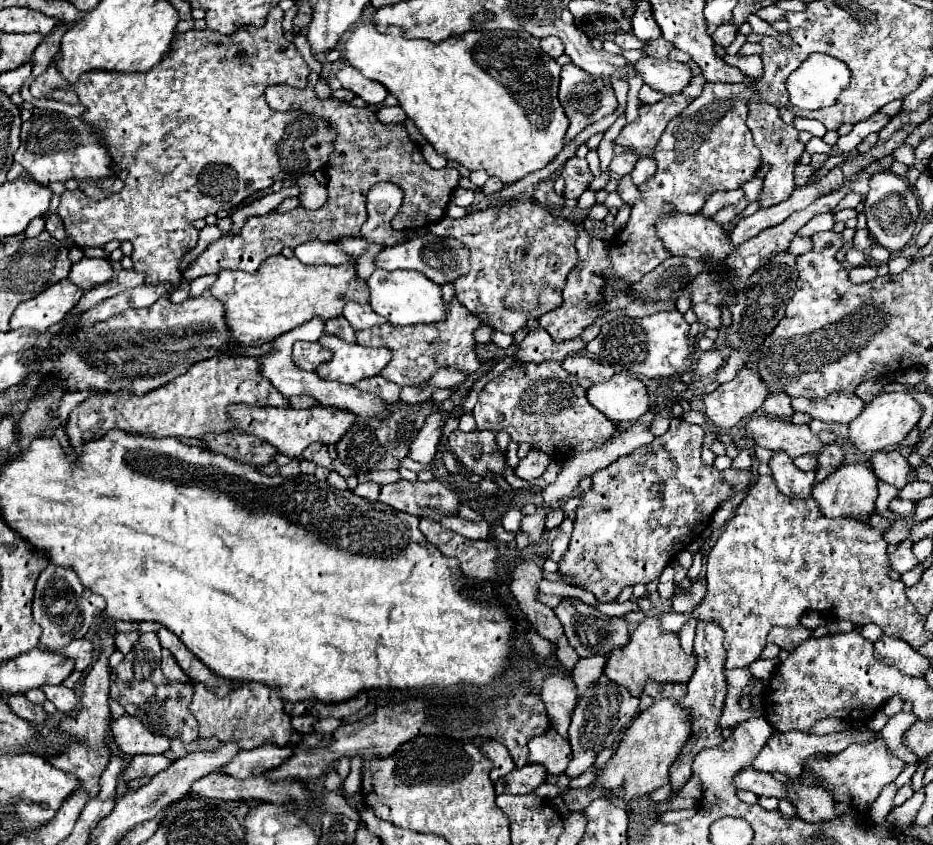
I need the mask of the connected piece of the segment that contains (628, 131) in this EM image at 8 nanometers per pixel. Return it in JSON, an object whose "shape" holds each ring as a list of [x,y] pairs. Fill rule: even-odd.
{"shape":[[[674,95],[674,97],[664,97],[662,101],[654,105],[642,105],[638,119],[628,123],[620,135],[614,139],[616,145],[628,145],[638,151],[638,155],[654,155],[654,147],[664,133],[666,125],[670,119],[680,115],[688,105],[692,103],[690,97]]]}

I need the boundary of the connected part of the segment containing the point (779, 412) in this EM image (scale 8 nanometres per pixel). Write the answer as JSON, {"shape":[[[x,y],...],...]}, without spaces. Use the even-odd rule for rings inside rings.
{"shape":[[[778,393],[778,395],[768,395],[766,403],[762,405],[762,411],[772,415],[772,417],[792,417],[794,415],[794,409],[790,405],[790,397],[786,393]]]}

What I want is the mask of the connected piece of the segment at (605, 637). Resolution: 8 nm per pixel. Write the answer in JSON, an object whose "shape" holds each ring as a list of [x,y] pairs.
{"shape":[[[564,601],[554,609],[556,617],[560,619],[564,633],[568,637],[568,643],[576,649],[580,657],[594,657],[600,653],[610,651],[612,647],[624,647],[630,641],[628,623],[624,617],[608,617],[598,613],[594,607],[582,603],[582,601]]]}

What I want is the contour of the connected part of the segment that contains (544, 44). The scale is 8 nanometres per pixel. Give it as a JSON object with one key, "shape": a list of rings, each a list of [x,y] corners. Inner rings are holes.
{"shape":[[[546,37],[546,39],[542,39],[542,41],[540,41],[540,47],[542,47],[550,57],[554,57],[554,59],[564,53],[564,45],[562,45],[562,41],[560,41],[558,37]]]}

